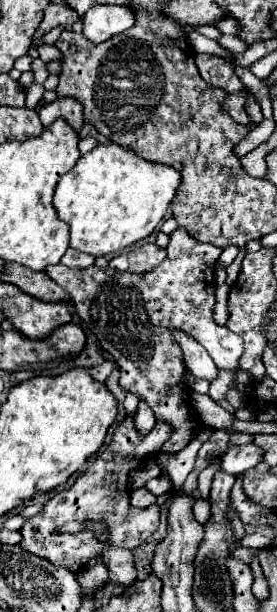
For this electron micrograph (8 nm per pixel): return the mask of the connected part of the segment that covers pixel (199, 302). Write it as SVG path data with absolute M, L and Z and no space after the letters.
M177 228L171 234L169 246L167 246L167 258L163 264L159 264L155 270L147 274L127 274L117 272L113 268L101 270L99 266L91 266L87 270L71 270L63 264L47 266L47 274L51 280L55 280L59 286L63 286L73 300L75 312L81 316L81 320L89 326L91 332L95 332L101 348L111 356L111 360L117 364L121 376L119 384L127 392L133 392L139 400L143 400L155 414L157 420L169 424L173 428L171 438L161 446L163 454L177 454L181 452L203 428L203 422L197 418L195 408L191 404L191 390L185 384L185 364L183 364L183 352L177 340L173 338L173 330L185 332L193 336L215 360L218 369L237 370L239 358L243 354L243 338L227 330L225 326L219 326L213 322L213 306L215 306L215 262L219 258L221 250L197 242L187 234L187 230Z

